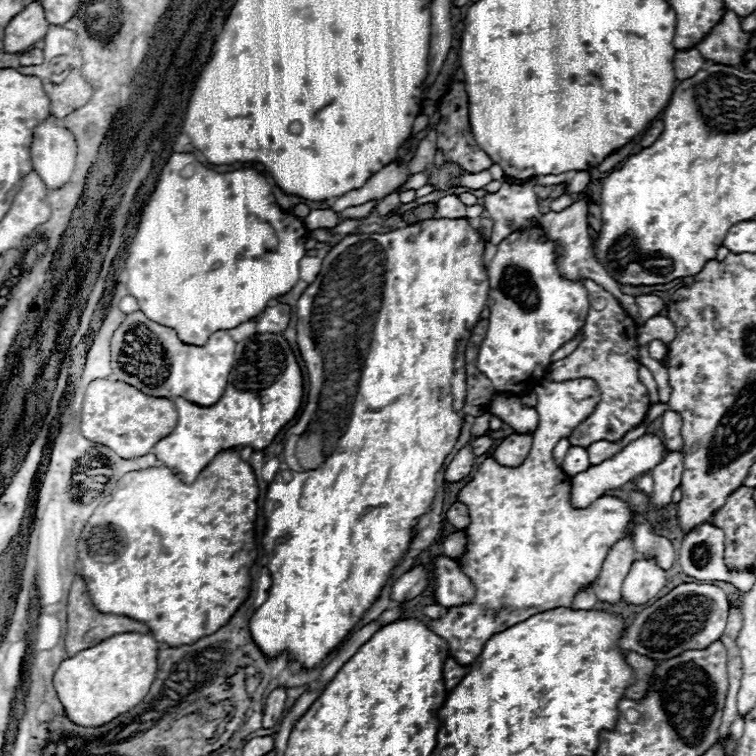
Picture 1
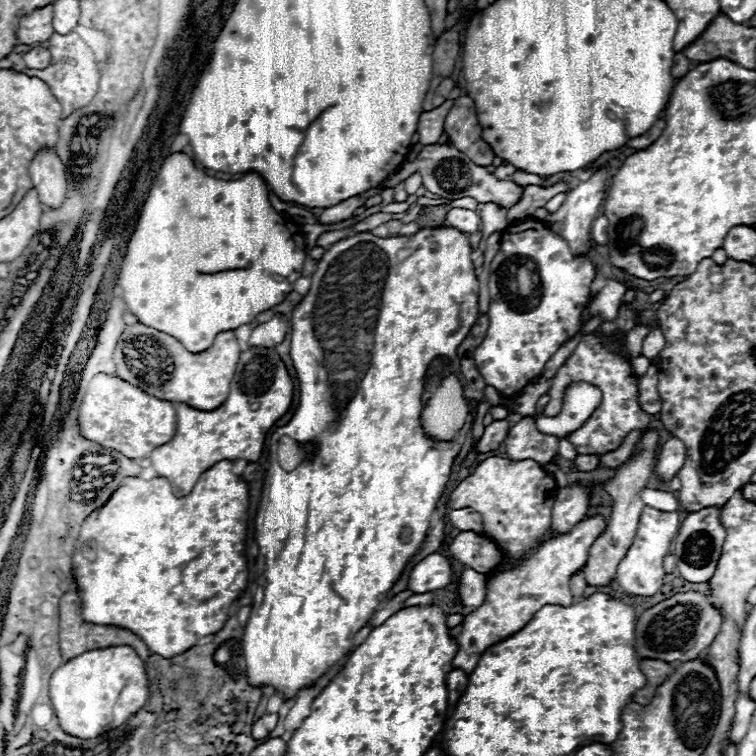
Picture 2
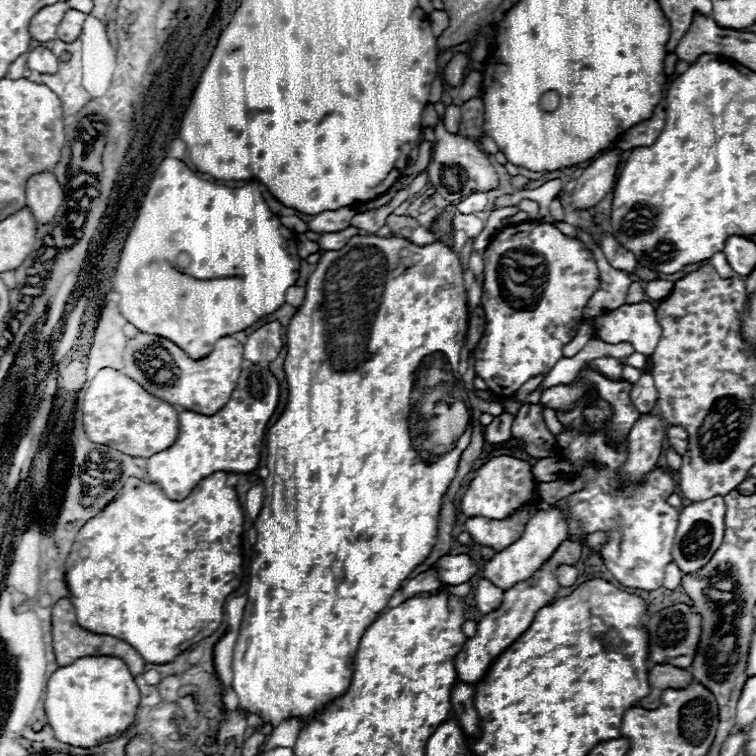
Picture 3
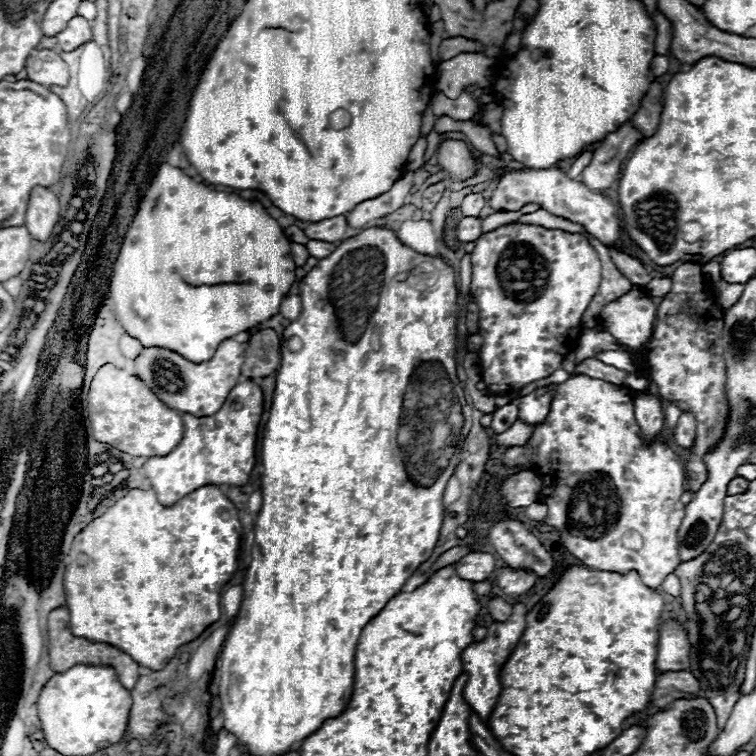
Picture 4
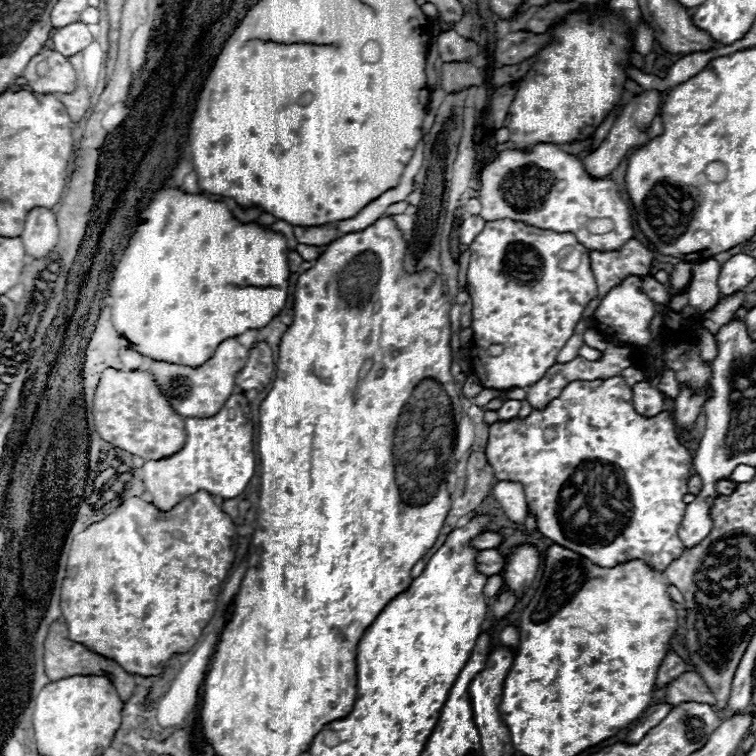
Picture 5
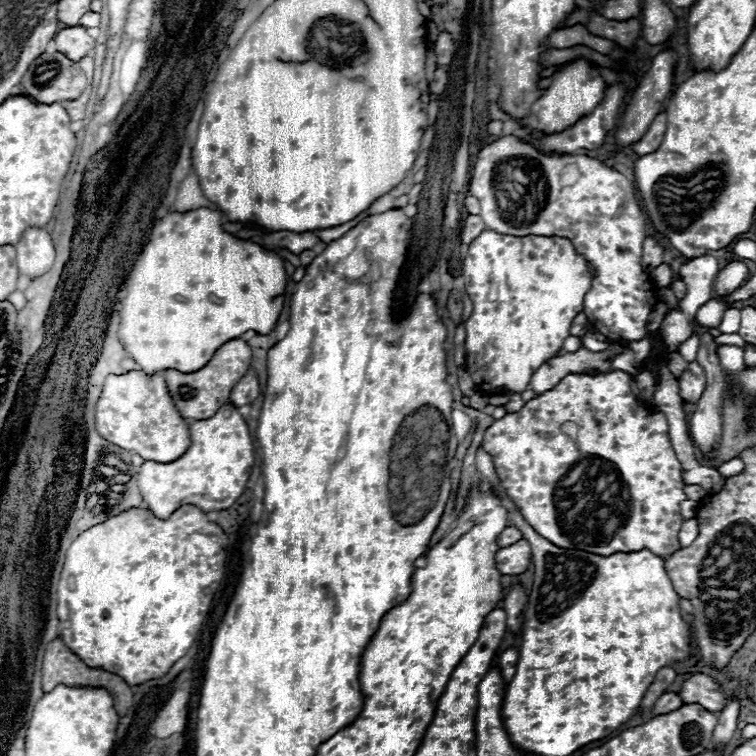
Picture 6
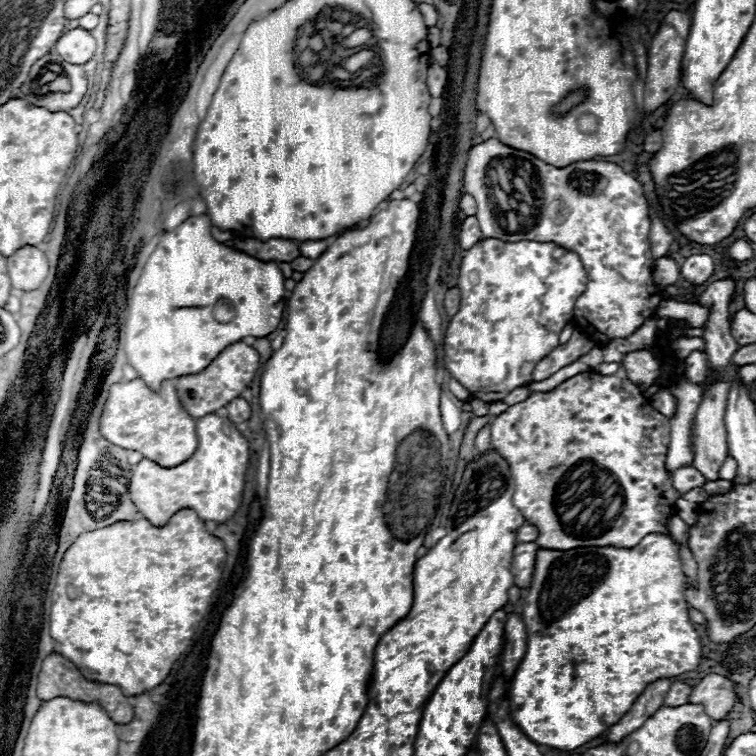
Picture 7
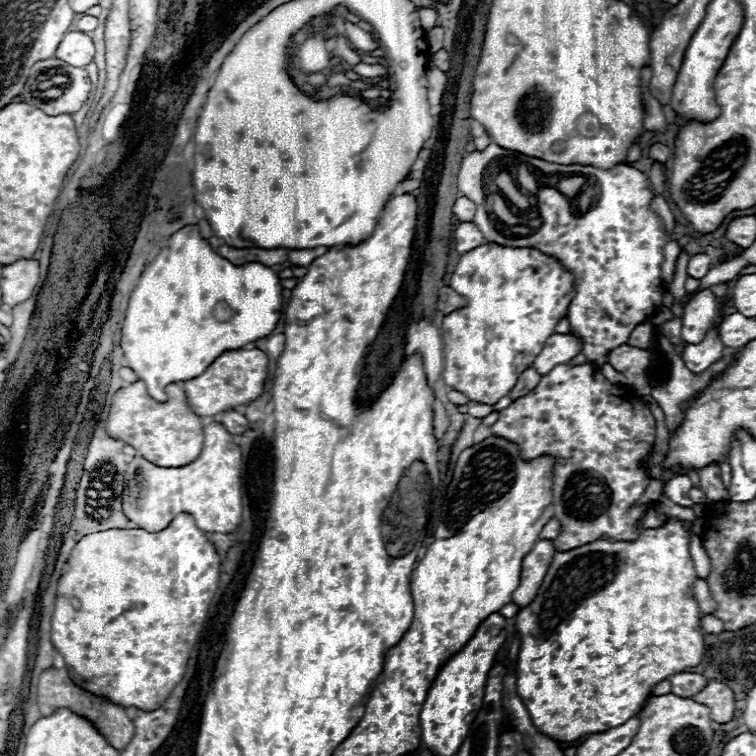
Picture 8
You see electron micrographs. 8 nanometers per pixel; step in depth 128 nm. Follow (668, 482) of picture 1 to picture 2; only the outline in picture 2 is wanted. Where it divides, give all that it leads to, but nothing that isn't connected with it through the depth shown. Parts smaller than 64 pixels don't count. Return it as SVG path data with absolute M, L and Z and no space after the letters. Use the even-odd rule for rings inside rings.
M670 438L668 442L664 442L656 462L656 470L654 470L658 480L668 484L682 468L684 458L686 458L686 446L678 438Z

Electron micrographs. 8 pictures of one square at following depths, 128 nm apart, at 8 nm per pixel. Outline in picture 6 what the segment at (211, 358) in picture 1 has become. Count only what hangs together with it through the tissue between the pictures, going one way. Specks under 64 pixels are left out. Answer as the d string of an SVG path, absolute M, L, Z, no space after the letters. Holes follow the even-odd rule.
M234 338L234 340L228 340L226 344L222 344L218 348L218 352L212 356L212 360L204 368L200 368L198 372L184 374L184 372L178 372L178 370L164 370L162 376L166 380L166 386L168 386L168 392L174 400L176 410L184 418L204 420L204 418L214 416L216 410L224 402L228 402L232 386L250 370L250 362L252 362L250 346L244 340Z

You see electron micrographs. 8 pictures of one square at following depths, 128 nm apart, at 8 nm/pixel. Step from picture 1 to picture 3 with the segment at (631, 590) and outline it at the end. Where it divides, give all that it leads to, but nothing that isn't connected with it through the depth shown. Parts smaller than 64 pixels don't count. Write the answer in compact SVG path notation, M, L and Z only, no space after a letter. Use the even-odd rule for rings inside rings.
M572 430L556 436L558 448L568 460L582 460L580 476L586 480L586 488L568 496L566 512L570 520L578 520L584 536L596 530L612 532L612 540L604 546L602 562L616 576L616 580L626 588L638 590L656 590L662 586L664 568L672 562L672 544L678 528L678 510L672 508L666 500L674 494L674 478L664 468L650 472L640 488L626 488L624 492L614 490L614 478L618 466L626 460L626 442L614 450L606 444L604 432L598 432L590 438L580 436Z

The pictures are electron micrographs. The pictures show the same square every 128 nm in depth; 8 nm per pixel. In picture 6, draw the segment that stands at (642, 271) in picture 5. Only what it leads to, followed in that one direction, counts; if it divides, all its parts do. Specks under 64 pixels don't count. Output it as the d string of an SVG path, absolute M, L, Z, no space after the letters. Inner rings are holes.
M646 238L642 248L642 268L654 270L660 264L662 264L662 246L654 238Z

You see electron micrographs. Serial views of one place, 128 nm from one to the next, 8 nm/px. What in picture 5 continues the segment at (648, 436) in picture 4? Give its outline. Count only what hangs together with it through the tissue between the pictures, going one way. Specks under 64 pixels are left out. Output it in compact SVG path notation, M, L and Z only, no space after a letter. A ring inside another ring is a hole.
M638 382L632 386L634 398L632 404L638 414L642 416L656 416L664 410L664 394L656 388L652 388L648 382Z

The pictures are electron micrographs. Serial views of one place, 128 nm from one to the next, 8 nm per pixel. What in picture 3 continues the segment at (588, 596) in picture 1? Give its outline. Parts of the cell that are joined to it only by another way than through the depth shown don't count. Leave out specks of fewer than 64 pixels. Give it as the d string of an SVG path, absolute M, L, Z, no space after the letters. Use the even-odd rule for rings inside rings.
M560 566L558 568L558 580L562 586L572 586L578 578L578 570L572 566Z

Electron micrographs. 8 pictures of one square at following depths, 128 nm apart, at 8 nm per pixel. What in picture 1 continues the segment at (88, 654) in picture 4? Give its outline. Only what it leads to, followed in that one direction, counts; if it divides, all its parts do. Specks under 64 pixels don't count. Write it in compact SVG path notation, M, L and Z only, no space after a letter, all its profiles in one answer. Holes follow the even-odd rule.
M78 574L72 582L70 594L68 594L68 606L66 606L66 614L68 614L68 624L66 624L66 636L64 636L64 646L68 656L78 654L80 650L92 648L94 644L100 644L102 640L114 636L114 634L122 634L122 632L146 632L148 626L144 622L138 622L134 618L128 616L116 616L116 614L102 614L96 610L96 606L92 604L92 598L88 594L86 582L84 578Z

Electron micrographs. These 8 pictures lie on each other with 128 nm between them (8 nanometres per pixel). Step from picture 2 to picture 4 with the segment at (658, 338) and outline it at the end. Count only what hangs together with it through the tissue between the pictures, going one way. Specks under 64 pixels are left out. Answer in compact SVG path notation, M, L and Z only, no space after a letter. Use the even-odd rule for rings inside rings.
M632 286L632 290L622 296L622 300L608 304L600 312L600 326L608 334L612 334L618 344L640 350L646 346L654 332L656 304L646 290L640 286Z

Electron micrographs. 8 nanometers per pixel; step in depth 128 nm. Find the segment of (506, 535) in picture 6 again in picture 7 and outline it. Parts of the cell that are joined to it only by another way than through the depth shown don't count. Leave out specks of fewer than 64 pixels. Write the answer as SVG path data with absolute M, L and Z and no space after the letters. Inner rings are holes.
M524 524L516 530L516 538L518 538L518 542L534 542L538 538L538 532L536 532L534 526Z

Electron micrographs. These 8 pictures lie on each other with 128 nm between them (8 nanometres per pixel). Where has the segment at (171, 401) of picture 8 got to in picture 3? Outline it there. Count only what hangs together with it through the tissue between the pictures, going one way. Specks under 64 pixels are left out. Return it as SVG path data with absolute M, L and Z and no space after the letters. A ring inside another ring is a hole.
M102 368L94 376L94 380L87 383L85 388L79 392L79 397L78 403L84 403L82 418L84 418L86 436L96 444L106 444L128 456L150 458L154 452L162 452L162 450L170 448L170 444L174 444L174 440L178 438L178 410L172 404L146 392L138 382L130 380L128 376L116 374L116 370L112 370L112 368Z

